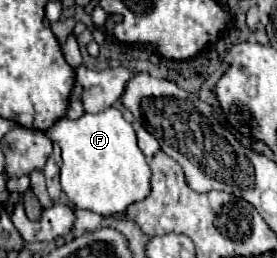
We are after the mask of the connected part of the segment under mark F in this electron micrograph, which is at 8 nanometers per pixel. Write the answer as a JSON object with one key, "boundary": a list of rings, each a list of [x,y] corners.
{"boundary":[[[108,107],[96,115],[84,113],[80,119],[68,119],[62,117],[52,129],[46,131],[46,135],[56,141],[62,149],[62,171],[60,181],[66,197],[78,207],[78,209],[90,209],[104,217],[126,211],[132,203],[142,201],[150,191],[150,167],[136,143],[136,131],[132,123],[128,123],[122,113],[116,107]]]}

